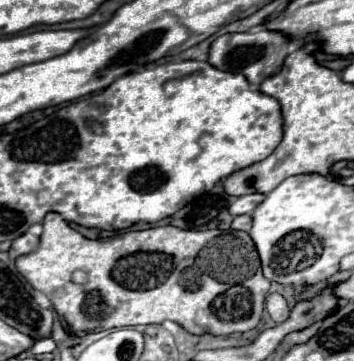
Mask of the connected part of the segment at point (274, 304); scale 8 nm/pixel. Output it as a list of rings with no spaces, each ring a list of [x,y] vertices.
[[[271,293],[271,295],[267,297],[265,307],[267,307],[267,313],[271,315],[271,319],[273,319],[275,323],[283,323],[283,321],[289,317],[289,307],[287,307],[285,299],[283,299],[279,293]]]

